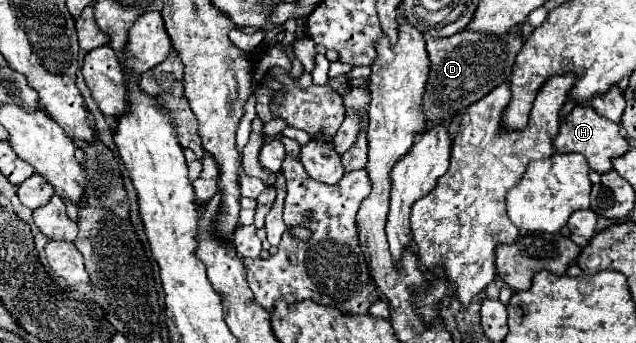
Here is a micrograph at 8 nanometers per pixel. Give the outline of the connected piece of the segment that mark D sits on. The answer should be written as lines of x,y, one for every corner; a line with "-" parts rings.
460,31
446,39
436,39
430,35
424,35
424,39
428,59
432,63
422,107
426,117
424,131
430,131
436,125
448,125
456,113
486,97
498,85
506,83
514,69
514,59
522,47
520,33
484,35
478,31

